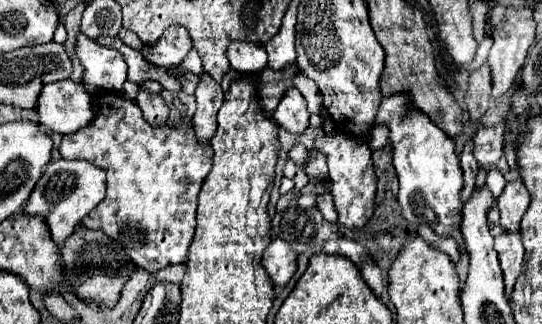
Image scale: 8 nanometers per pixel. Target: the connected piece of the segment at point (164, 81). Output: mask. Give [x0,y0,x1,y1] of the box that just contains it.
[96,36,180,92]

